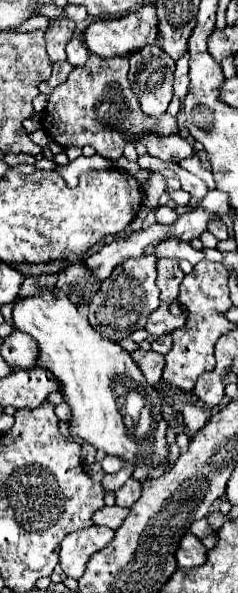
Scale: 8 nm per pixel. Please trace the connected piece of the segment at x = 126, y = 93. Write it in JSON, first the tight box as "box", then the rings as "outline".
{"box":[43,54,177,160],"outline":[[[95,54],[83,66],[73,68],[67,82],[57,86],[49,96],[43,130],[63,148],[93,146],[97,154],[109,160],[123,156],[123,148],[129,140],[139,140],[143,134],[177,134],[177,118],[168,113],[153,117],[139,110],[139,98],[127,80],[127,58],[99,58]]]}

